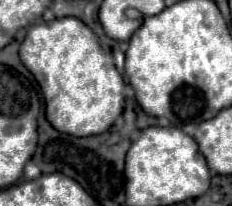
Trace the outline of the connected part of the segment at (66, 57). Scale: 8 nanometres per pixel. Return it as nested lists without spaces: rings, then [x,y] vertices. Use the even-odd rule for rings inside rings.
[[[63,17],[31,25],[21,43],[19,57],[41,85],[45,115],[57,131],[75,137],[99,135],[123,113],[123,77],[117,71],[111,53],[99,45],[95,33],[81,19]]]

